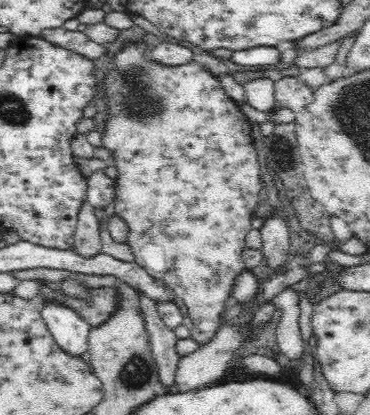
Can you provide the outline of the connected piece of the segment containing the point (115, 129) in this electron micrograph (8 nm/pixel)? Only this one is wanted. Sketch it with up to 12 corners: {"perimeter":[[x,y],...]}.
{"perimeter":[[135,42],[110,115],[137,264],[221,332],[263,190],[217,76]]}

